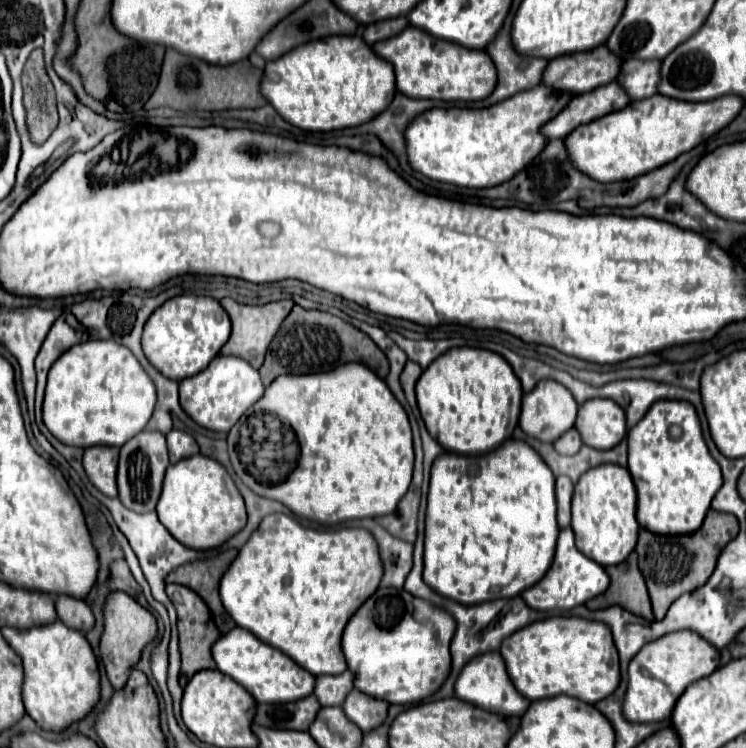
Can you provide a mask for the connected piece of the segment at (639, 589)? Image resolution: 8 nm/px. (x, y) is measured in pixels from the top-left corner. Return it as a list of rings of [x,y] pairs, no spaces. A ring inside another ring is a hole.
[[[631,554],[625,562],[605,570],[611,578],[611,586],[607,588],[605,594],[589,600],[587,608],[599,610],[617,604],[629,612],[635,612],[635,616],[641,616],[645,620],[655,620],[647,586],[643,582],[643,574],[637,568],[637,554]]]

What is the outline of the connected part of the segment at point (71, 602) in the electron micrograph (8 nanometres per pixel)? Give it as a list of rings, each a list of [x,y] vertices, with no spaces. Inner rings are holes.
[[[57,596],[55,610],[57,610],[57,616],[63,624],[67,624],[79,632],[87,632],[95,622],[87,602],[73,598],[73,596]]]

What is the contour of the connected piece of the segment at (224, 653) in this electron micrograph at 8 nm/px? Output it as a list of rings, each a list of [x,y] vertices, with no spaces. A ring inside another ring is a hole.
[[[233,628],[223,634],[215,646],[211,648],[217,670],[231,676],[237,684],[241,684],[247,692],[253,694],[257,702],[293,702],[313,692],[315,676],[297,666],[287,654],[277,648],[261,642],[257,636],[247,632],[245,628]]]

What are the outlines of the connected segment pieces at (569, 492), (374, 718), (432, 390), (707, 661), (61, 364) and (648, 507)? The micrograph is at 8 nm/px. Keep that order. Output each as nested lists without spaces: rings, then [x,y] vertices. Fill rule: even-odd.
[[[567,476],[557,478],[557,522],[559,528],[571,526],[571,498],[573,498],[573,482]]]
[[[351,690],[345,698],[345,702],[341,704],[345,716],[357,724],[363,732],[377,728],[379,724],[383,724],[383,720],[387,718],[387,702],[381,702],[377,698],[371,698],[359,690]]]
[[[451,348],[441,354],[417,380],[417,404],[427,432],[447,452],[485,454],[501,446],[517,428],[521,382],[507,360],[483,348]]]
[[[681,630],[675,634],[667,634],[667,638],[659,638],[659,642],[649,642],[629,662],[629,686],[623,700],[623,718],[633,724],[667,720],[673,712],[677,698],[685,692],[685,688],[713,674],[717,666],[719,652],[695,632]]]
[[[91,340],[85,344],[71,346],[49,370],[47,388],[45,388],[45,402],[43,402],[43,422],[49,432],[67,446],[123,446],[131,436],[139,434],[155,408],[157,390],[151,382],[149,374],[143,370],[139,360],[127,350],[111,340]]]
[[[683,400],[655,402],[643,420],[629,430],[627,442],[629,472],[637,488],[637,520],[641,528],[655,534],[691,534],[699,530],[723,480],[719,464],[703,440],[695,406]],[[673,424],[683,430],[679,438],[669,436]]]

